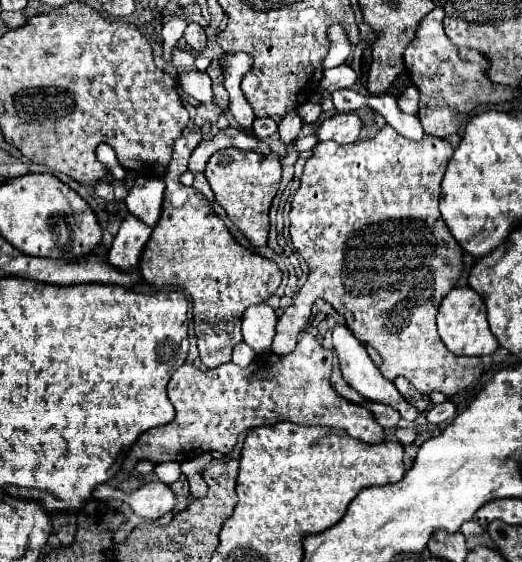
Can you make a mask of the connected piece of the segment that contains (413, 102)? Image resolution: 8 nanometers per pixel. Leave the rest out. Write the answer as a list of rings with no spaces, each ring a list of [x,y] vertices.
[[[415,84],[407,86],[405,92],[397,97],[398,106],[405,114],[417,114],[419,110],[419,90]]]

